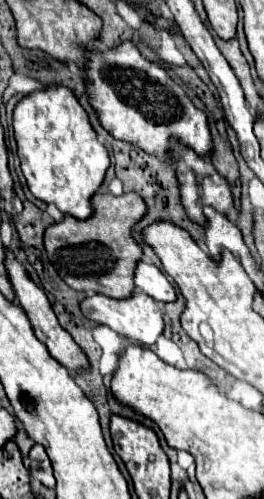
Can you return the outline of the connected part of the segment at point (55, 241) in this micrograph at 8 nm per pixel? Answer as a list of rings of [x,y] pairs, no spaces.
[[[95,193],[91,197],[91,217],[77,221],[65,215],[61,221],[45,229],[45,251],[61,279],[77,291],[101,293],[109,297],[129,297],[133,293],[133,269],[141,259],[141,249],[131,237],[131,227],[145,213],[145,203],[137,193],[109,195]]]

